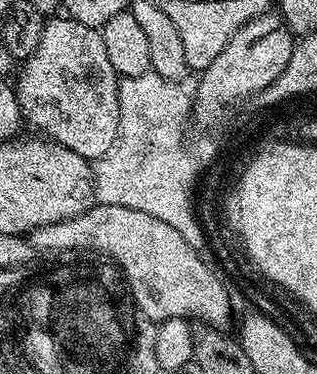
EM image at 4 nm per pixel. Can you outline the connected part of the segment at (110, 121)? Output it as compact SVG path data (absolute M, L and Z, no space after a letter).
M50 16L43 21L40 44L36 44L36 52L21 63L17 71L16 93L18 107L22 110L23 119L35 126L51 142L64 144L64 148L72 148L87 160L102 158L118 135L120 120L120 100L118 99L118 74L108 61L108 52L104 48L101 29L80 24L69 16Z

